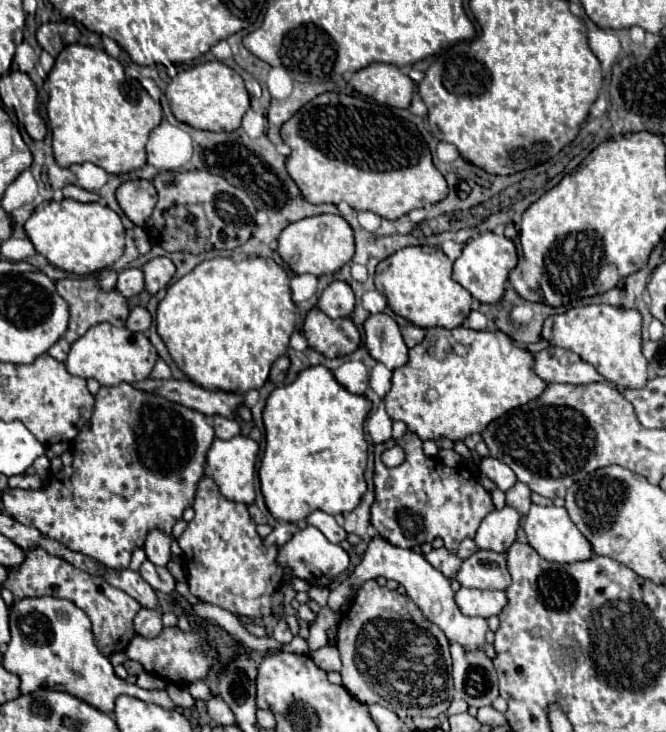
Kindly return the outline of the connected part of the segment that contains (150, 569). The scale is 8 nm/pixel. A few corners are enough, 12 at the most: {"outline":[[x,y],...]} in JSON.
{"outline":[[145,560],[139,574],[163,594],[175,590],[175,578],[163,566]]}

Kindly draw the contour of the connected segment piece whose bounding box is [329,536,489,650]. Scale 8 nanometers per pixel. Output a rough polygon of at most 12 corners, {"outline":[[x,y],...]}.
{"outline":[[375,536],[329,594],[339,610],[363,582],[405,586],[427,620],[467,650],[481,648],[485,618],[461,614],[449,580],[413,550]]}

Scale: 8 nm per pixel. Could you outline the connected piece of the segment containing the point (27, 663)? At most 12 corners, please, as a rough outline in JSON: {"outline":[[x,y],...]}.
{"outline":[[15,598],[3,666],[21,694],[63,690],[107,714],[121,694],[115,676],[71,600]]}

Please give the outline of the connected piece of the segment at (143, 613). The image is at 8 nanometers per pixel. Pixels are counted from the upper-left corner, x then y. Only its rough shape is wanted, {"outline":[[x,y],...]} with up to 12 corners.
{"outline":[[141,608],[135,630],[155,638],[161,630],[161,612]]}

